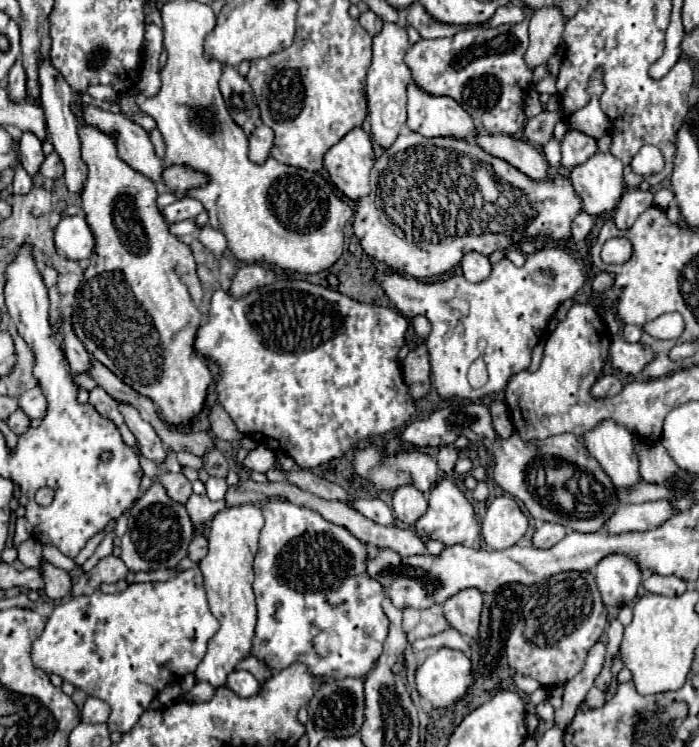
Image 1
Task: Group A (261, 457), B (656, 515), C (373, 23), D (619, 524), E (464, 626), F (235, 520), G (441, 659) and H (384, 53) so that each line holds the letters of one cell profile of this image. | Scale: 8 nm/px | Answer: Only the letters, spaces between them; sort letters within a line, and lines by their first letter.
A
B D
C
E
F
G
H

